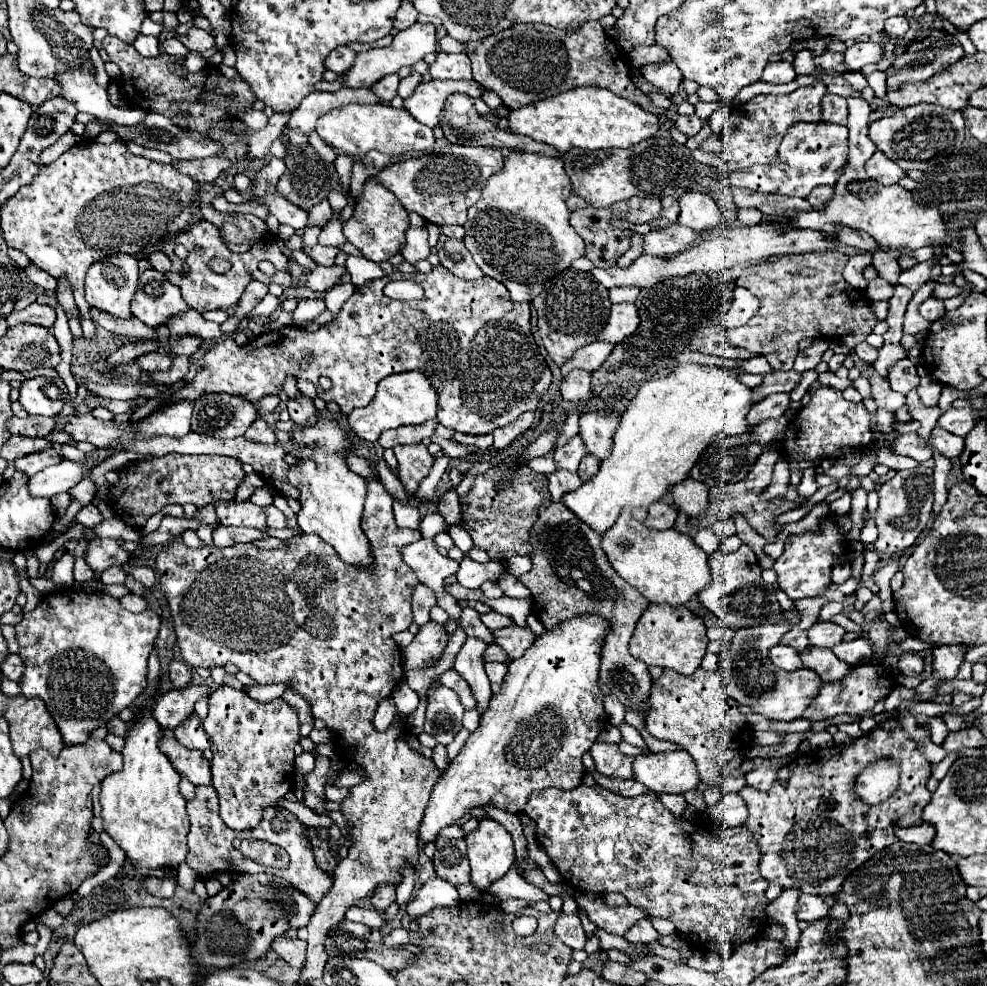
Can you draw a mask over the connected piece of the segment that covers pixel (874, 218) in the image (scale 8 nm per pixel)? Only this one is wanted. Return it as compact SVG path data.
M853 90L853 94L847 98L847 106L849 106L847 174L843 174L843 178L839 178L839 182L835 184L835 198L831 202L827 202L825 210L801 212L797 216L797 220L779 220L779 226L781 228L787 228L787 226L811 228L811 230L821 230L829 236L835 236L835 226L843 224L843 226L851 226L857 230L865 230L867 234L871 234L875 238L879 248L885 248L895 258L899 258L901 254L911 254L917 248L931 246L933 260L939 262L945 256L945 248L949 246L947 240L951 238L947 218L937 208L919 204L913 198L913 194L899 184L879 186L879 182L865 182L867 174L865 174L863 166L865 166L867 158L871 158L871 154L875 152L875 144L867 136L871 106L867 104L867 100L861 96L859 90Z

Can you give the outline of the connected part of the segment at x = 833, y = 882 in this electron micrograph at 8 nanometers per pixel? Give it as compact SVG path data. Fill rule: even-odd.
M897 718L879 724L851 744L832 747L793 758L779 770L779 778L769 792L759 792L753 786L745 786L739 792L749 808L749 818L743 826L757 838L761 850L761 876L771 884L783 886L783 890L795 888L825 900L833 900L847 876L861 864L897 842L895 828L921 824L923 806L931 800L931 792L925 786L931 776L931 764L919 754L915 742L903 734ZM871 742L875 742L875 748L871 748ZM881 754L899 766L899 788L887 800L867 806L853 792L853 784Z

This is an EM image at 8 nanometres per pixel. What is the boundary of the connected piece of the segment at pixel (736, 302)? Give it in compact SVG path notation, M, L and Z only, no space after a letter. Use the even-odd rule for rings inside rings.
M735 288L733 290L733 302L729 310L725 312L721 324L725 328L735 328L735 326L745 326L749 318L753 318L759 310L759 300L745 288Z

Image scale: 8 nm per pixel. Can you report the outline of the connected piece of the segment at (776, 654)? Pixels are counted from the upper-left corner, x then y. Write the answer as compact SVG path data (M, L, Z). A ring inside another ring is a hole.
M783 644L773 646L769 650L769 658L777 668L783 668L783 670L799 670L799 668L803 668L799 652L795 648L791 648L791 646L783 646Z

